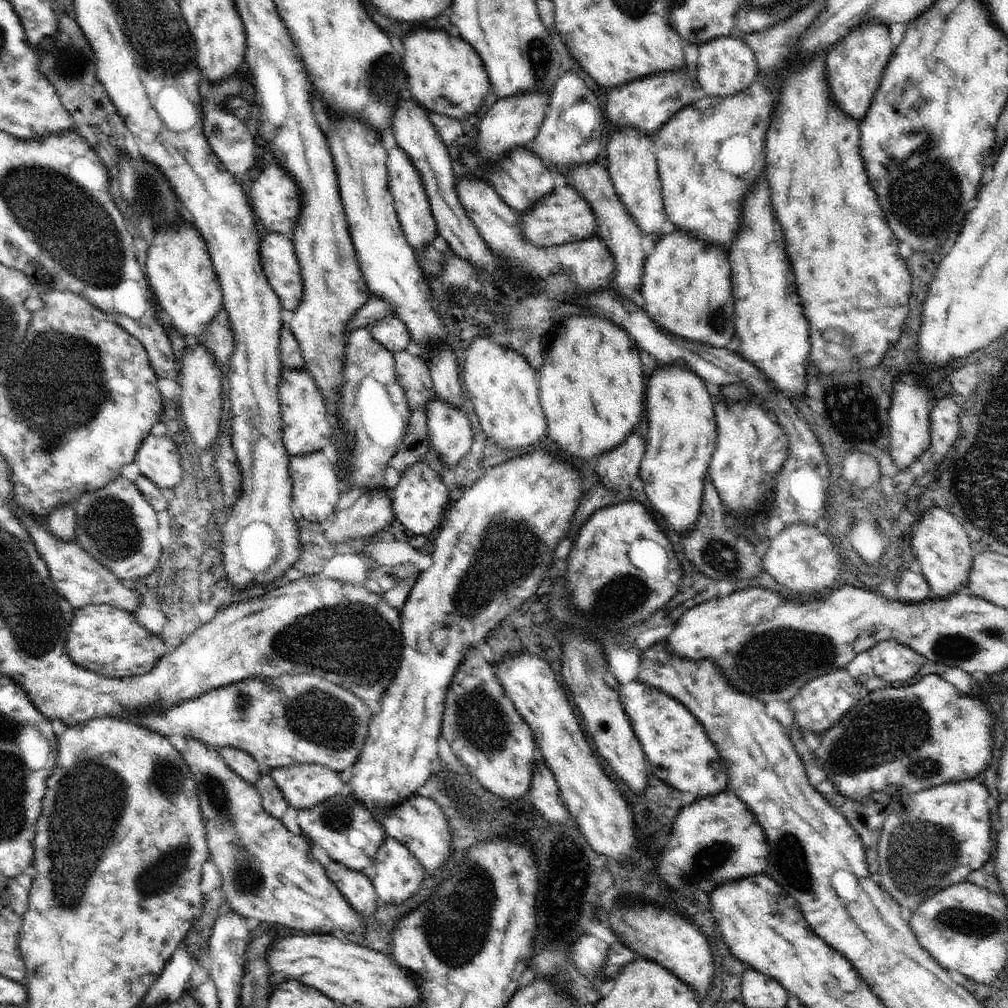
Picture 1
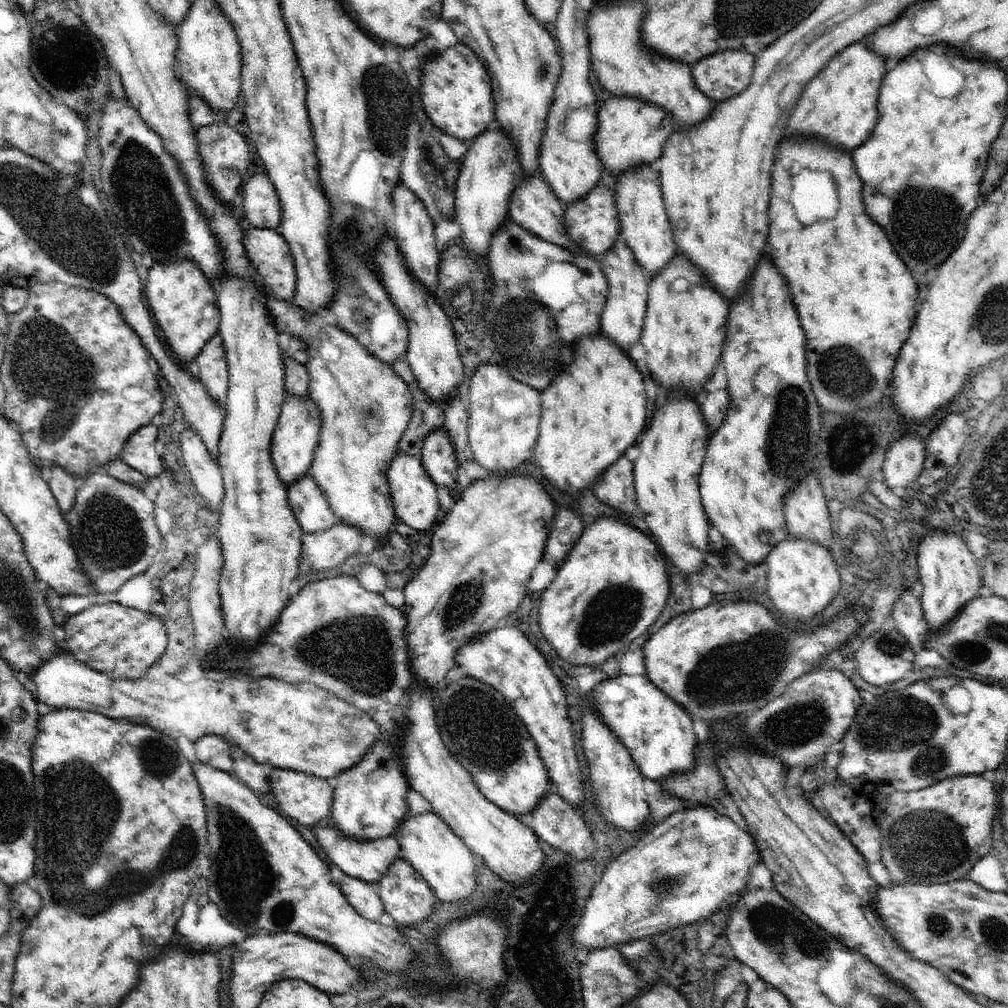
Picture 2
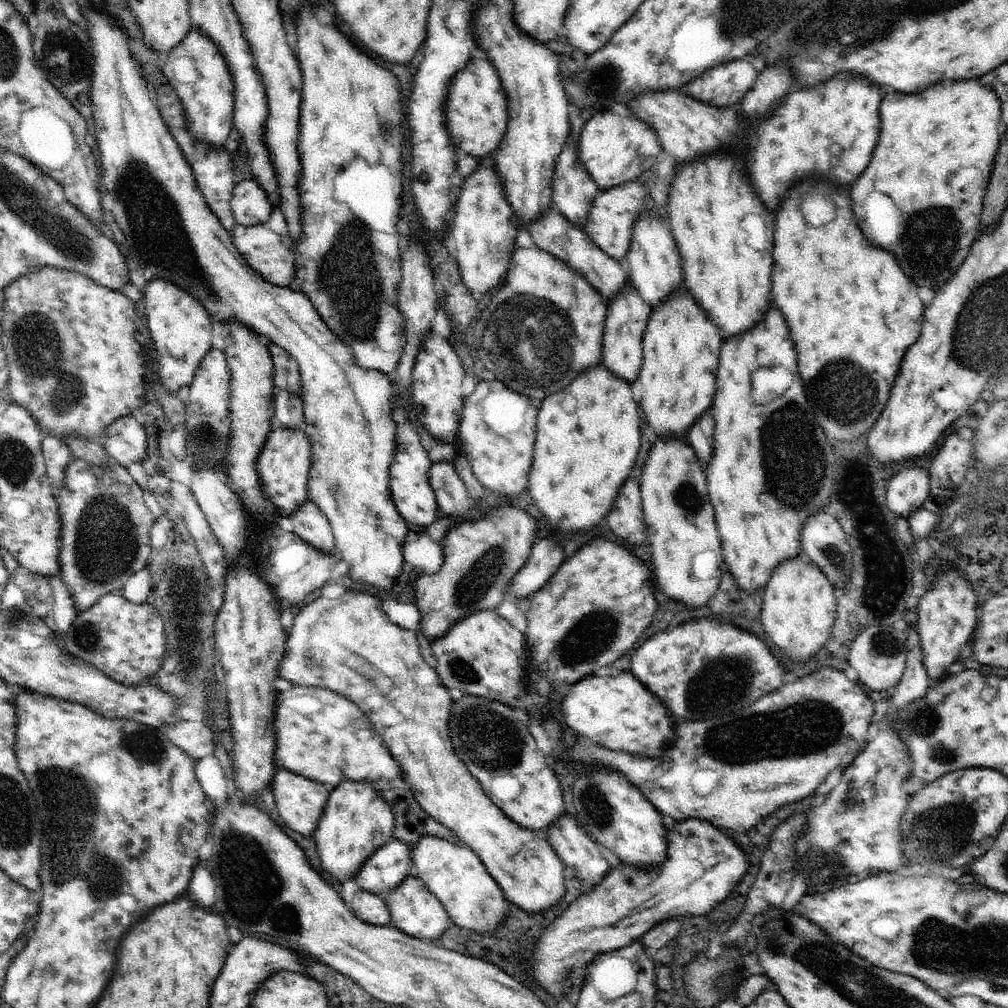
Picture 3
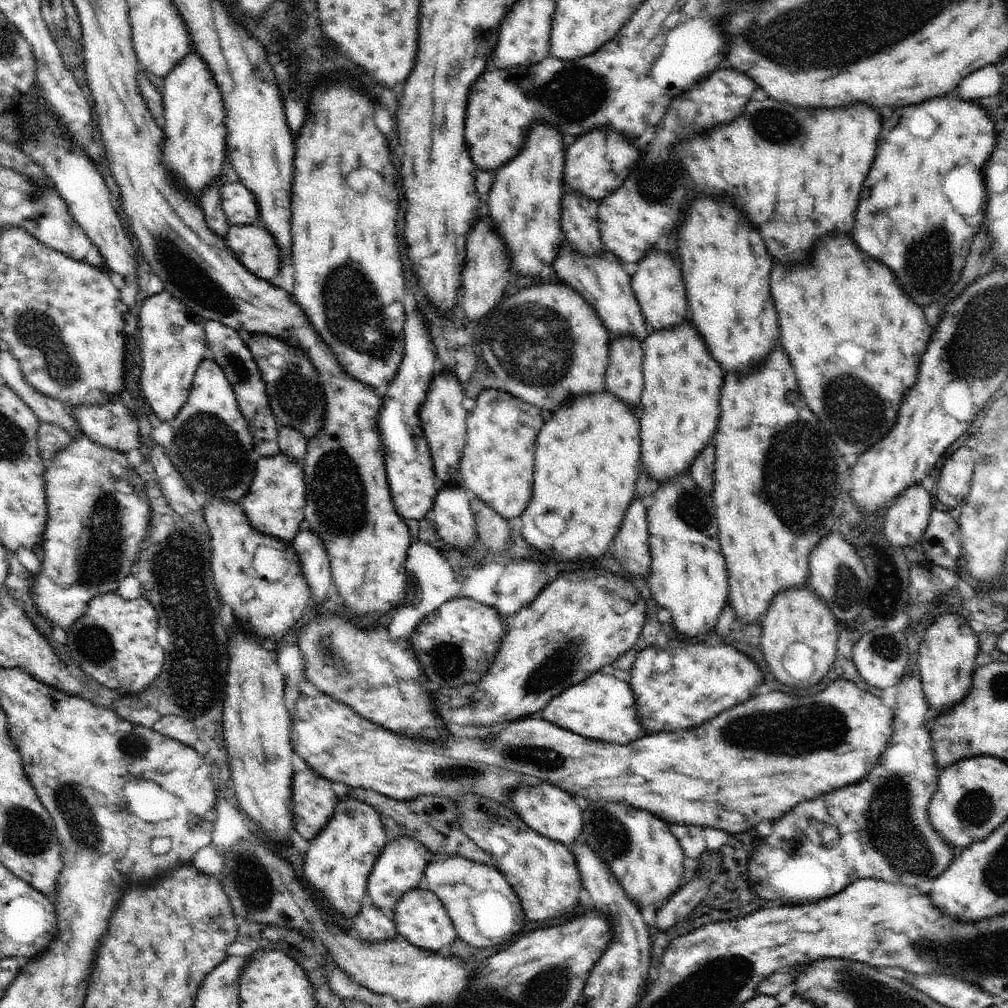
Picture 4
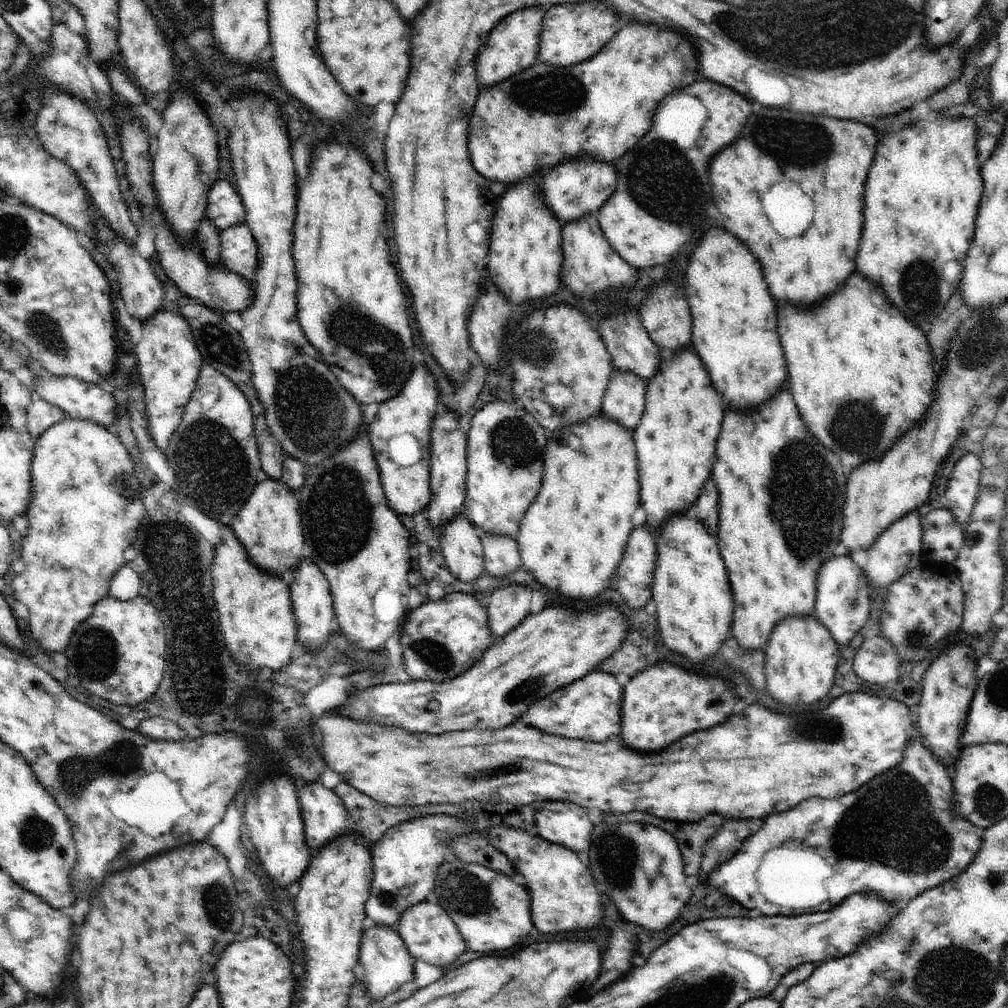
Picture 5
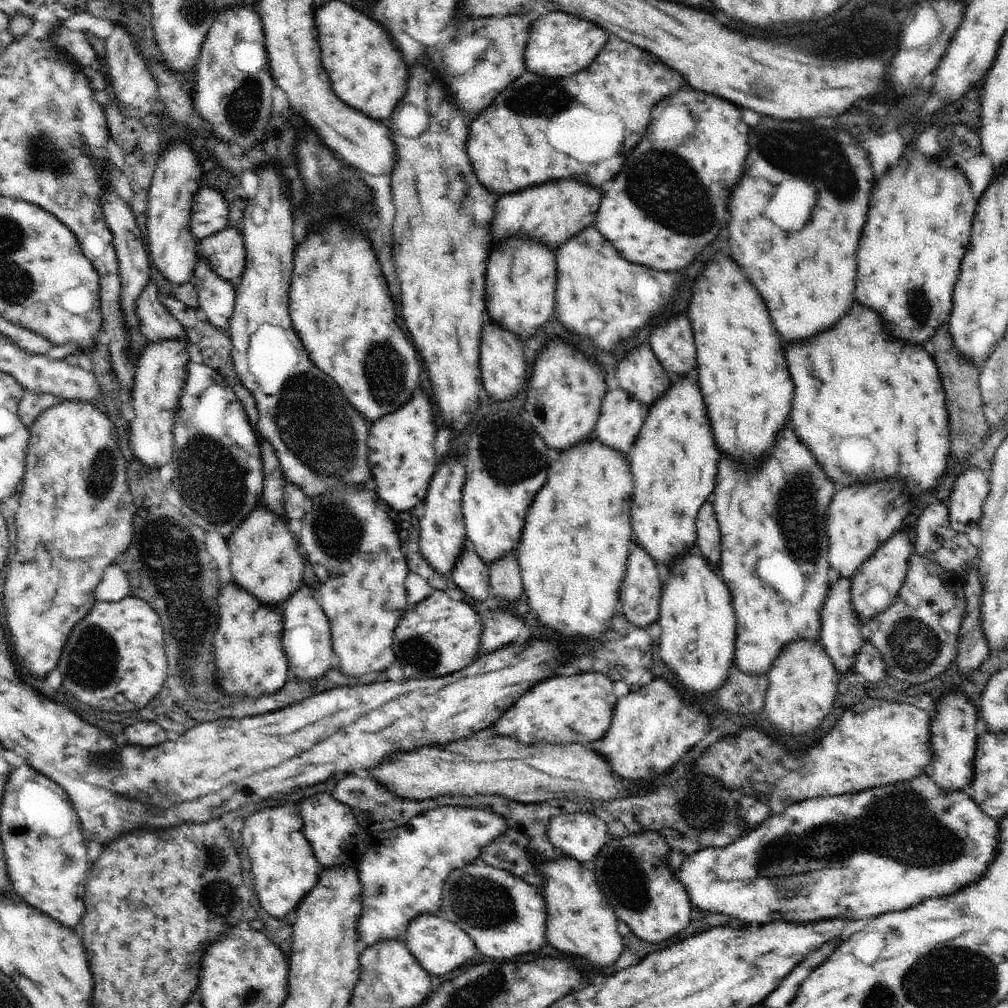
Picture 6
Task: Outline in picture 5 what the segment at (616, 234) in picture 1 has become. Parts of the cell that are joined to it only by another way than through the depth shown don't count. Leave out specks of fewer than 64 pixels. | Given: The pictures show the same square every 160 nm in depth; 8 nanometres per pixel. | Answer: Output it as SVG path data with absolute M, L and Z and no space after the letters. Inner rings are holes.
M614 368L603 396L601 412L612 420L620 420L626 428L636 428L644 412L646 388L645 380Z

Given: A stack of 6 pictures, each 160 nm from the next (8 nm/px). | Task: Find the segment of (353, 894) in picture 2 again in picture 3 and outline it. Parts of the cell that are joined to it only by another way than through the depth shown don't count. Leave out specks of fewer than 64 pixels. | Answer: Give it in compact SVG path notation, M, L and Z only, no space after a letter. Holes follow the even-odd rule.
M362 888L356 890L350 898L350 908L353 915L365 923L374 926L386 926L391 922L391 914L383 901L383 896L378 896L372 891Z

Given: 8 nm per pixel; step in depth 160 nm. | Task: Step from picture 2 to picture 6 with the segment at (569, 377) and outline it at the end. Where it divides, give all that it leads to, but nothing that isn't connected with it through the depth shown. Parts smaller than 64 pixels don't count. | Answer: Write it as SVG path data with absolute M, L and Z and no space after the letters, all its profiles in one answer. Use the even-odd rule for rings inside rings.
M590 436L590 439L586 439L583 443L576 443L576 446L568 448L566 452L560 454L560 458L550 468L550 474L548 474L544 488L538 492L538 496L534 498L534 502L528 510L521 539L514 550L518 562L520 562L520 570L522 570L520 574L522 574L522 582L524 582L524 592L528 594L528 604L536 612L540 624L556 628L556 632L560 632L566 640L572 640L576 636L590 636L589 639L598 639L600 634L608 628L610 617L618 611L616 600L619 600L618 592L620 592L620 584L622 584L622 578L624 578L624 572L626 572L626 560L628 560L628 554L630 554L632 494L634 494L634 480L632 480L632 472L630 472L630 464L628 464L626 456L622 452L614 452L614 448L606 448L604 443L600 443L598 439Z

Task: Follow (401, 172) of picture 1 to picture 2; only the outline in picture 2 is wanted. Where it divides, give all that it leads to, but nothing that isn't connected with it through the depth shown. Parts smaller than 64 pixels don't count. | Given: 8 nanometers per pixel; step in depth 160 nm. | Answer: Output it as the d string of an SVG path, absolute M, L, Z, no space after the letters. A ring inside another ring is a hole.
M396 184L392 190L392 202L394 202L394 234L398 240L398 248L406 260L411 275L415 276L429 293L435 294L438 284L438 250L436 250L436 236L434 236L434 222L428 216L424 204L420 198L406 188L404 184Z

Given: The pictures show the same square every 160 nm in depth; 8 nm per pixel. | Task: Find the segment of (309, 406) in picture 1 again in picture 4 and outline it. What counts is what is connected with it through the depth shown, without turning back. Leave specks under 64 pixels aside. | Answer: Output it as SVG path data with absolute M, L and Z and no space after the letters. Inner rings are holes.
M278 451L270 456L259 456L251 487L240 506L256 530L272 536L270 541L285 546L293 541L300 530L300 523L305 519L305 498L306 481L303 463Z

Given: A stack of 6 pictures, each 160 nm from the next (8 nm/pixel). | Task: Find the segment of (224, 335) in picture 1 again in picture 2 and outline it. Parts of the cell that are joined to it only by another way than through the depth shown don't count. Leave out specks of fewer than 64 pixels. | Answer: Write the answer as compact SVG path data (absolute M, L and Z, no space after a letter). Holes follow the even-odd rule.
M220 333L214 334L206 342L198 353L196 362L199 366L198 378L206 385L207 391L211 394L211 399L224 406L228 369L223 338Z

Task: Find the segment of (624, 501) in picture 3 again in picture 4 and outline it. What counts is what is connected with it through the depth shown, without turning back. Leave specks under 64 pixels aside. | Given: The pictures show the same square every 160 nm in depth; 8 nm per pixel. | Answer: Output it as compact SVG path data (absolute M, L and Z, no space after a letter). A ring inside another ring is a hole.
M636 498L624 520L618 536L614 538L614 556L622 562L624 570L628 574L640 576L650 572L651 552L649 547L649 530L646 518L646 506L640 498Z

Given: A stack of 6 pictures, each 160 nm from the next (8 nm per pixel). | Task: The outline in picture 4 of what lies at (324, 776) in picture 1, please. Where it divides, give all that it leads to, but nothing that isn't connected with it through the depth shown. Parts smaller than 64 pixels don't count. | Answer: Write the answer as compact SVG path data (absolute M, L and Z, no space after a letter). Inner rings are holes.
M312 769L298 771L293 774L292 781L292 802L293 802L293 828L298 834L309 842L326 826L328 819L333 815L334 808L339 803L339 798L332 789L332 783L322 778Z

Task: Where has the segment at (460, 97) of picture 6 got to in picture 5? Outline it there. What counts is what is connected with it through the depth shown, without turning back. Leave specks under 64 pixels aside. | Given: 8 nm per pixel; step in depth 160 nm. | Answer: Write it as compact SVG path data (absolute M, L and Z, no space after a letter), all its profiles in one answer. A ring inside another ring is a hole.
M534 5L518 9L498 22L498 26L490 34L486 48L478 55L477 79L482 89L510 79L537 62L544 15L544 9L541 6Z

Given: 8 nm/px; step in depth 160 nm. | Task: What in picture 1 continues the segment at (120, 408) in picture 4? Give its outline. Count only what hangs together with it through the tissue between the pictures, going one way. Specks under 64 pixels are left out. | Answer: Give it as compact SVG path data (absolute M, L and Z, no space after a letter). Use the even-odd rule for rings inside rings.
M150 434L140 445L135 463L159 489L176 488L186 474L178 449L179 444L173 441L173 435L160 437Z

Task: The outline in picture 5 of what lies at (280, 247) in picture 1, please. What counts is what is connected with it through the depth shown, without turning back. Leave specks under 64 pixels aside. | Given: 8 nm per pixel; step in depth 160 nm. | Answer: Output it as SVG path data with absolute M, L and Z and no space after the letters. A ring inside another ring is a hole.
M246 224L234 225L220 231L220 238L222 266L252 282L258 268L259 250L250 227Z

